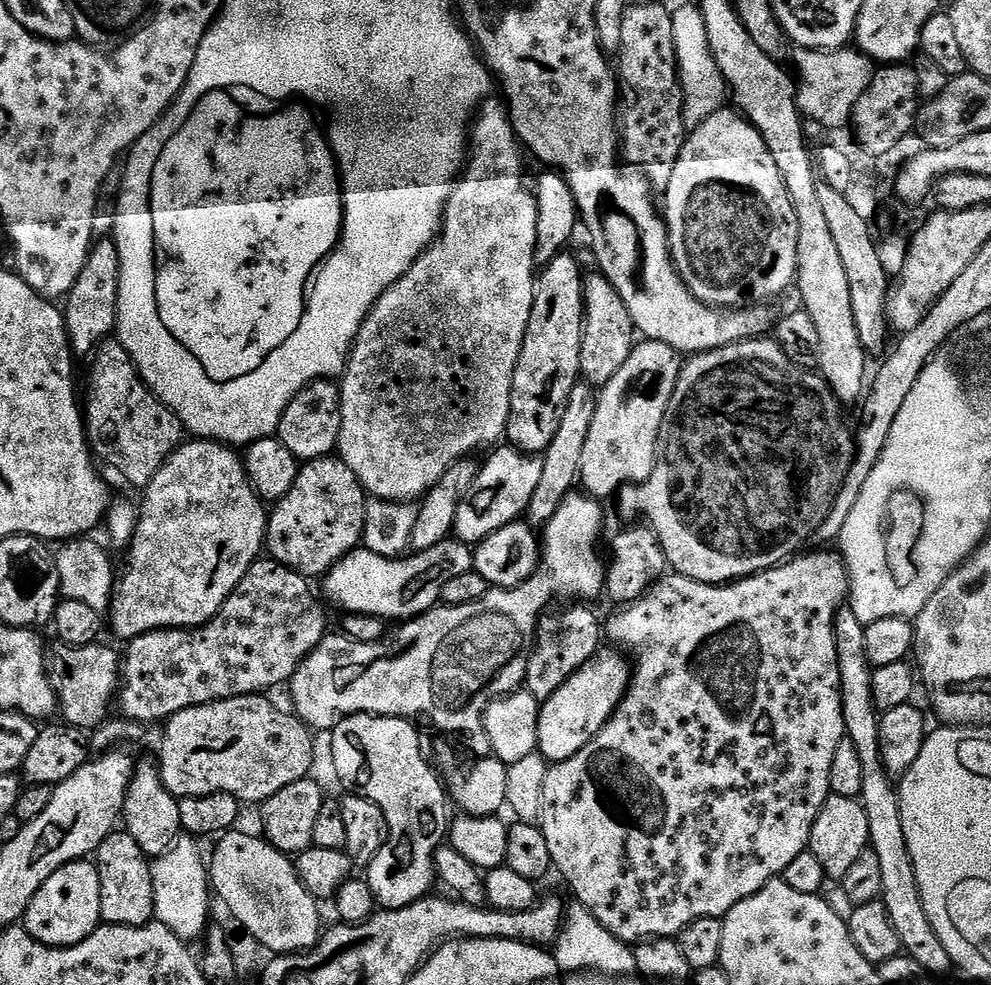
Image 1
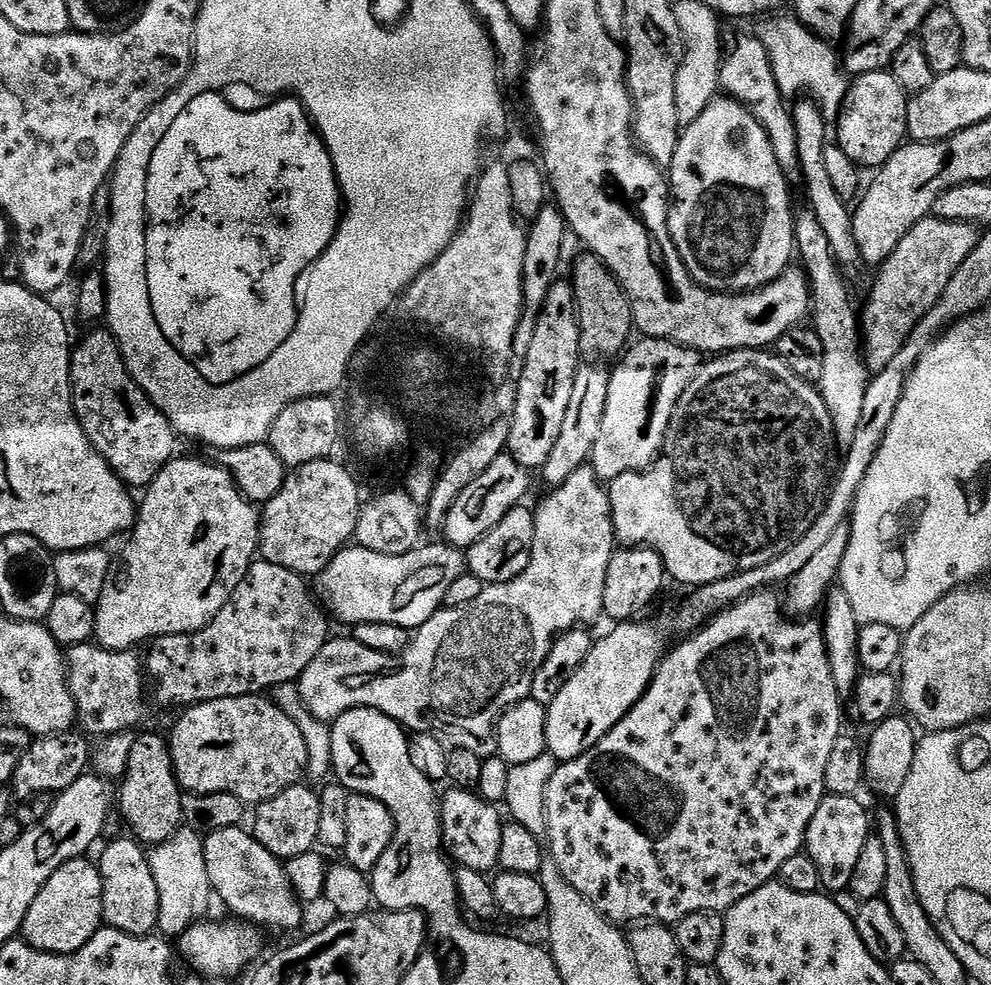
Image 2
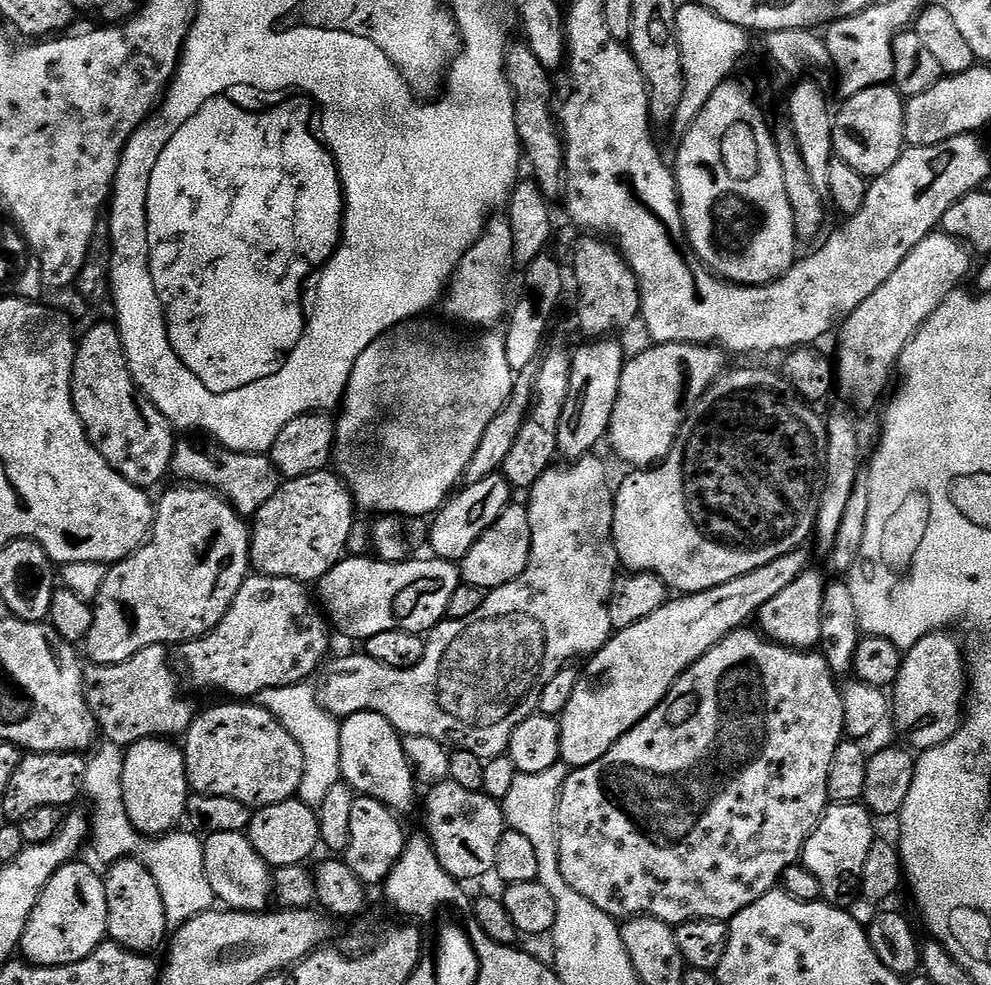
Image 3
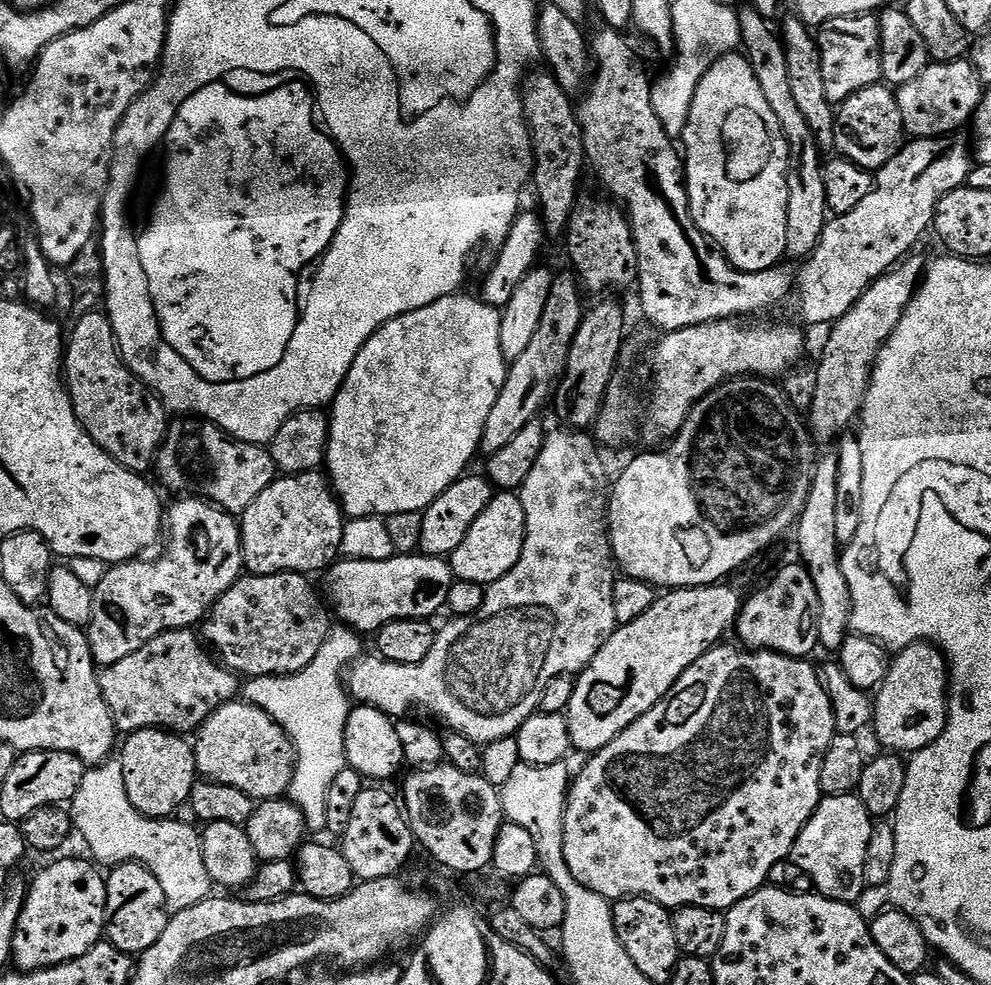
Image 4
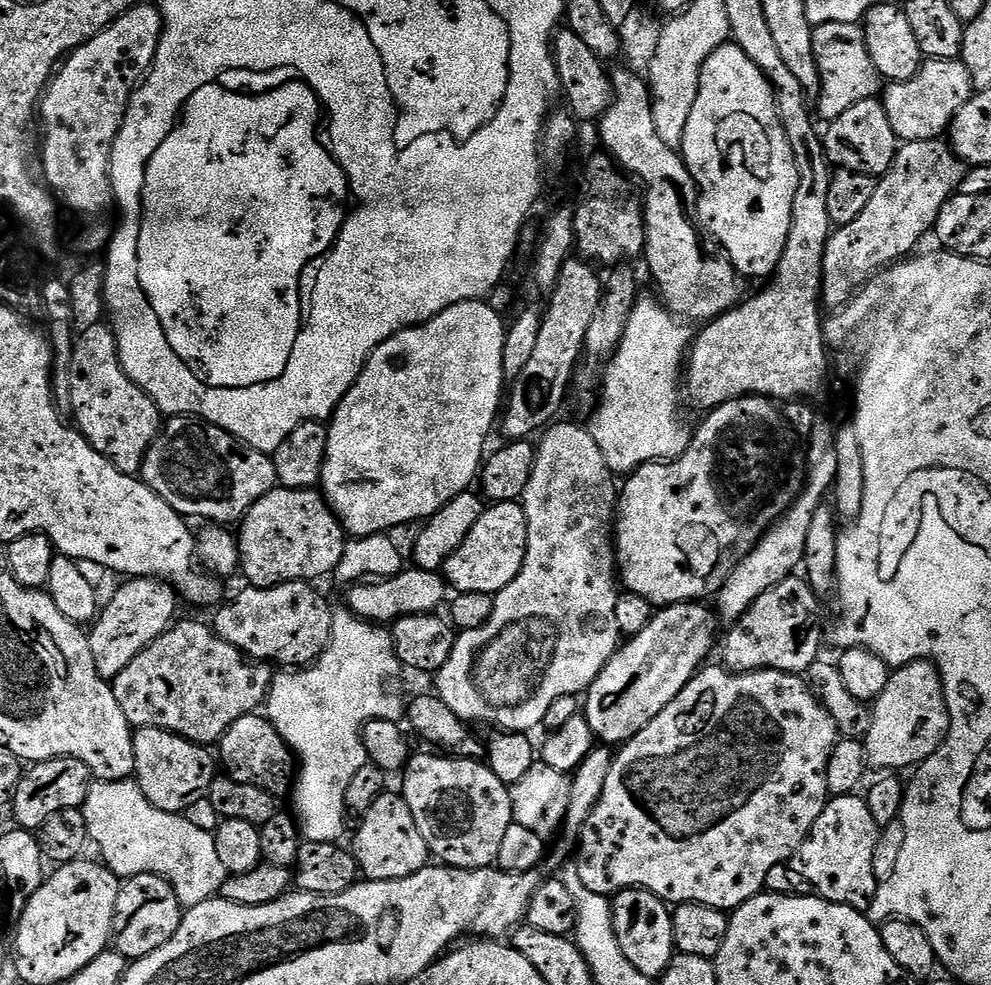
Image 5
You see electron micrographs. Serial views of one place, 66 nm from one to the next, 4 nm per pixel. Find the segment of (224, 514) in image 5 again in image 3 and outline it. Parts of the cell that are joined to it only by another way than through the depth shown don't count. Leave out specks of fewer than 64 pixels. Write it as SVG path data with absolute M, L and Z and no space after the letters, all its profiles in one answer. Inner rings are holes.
M200 440L175 441L170 472L173 477L177 476L177 481L193 482L216 489L245 518L255 517L256 512L274 496L282 483L280 473L272 464L271 455L259 452L236 452L235 449L223 447L216 442L208 442L208 445L204 445Z

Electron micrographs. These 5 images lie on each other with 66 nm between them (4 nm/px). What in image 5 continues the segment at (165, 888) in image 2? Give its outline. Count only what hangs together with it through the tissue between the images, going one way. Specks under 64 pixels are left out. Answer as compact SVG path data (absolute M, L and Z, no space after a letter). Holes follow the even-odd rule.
M131 779L93 781L88 787L82 811L89 839L94 844L96 842L105 867L111 869L118 878L128 879L142 873L160 876L168 881L180 904L186 908L200 905L219 891L221 881L211 878L215 859L213 833L204 830L181 813L158 810L145 798L135 781Z

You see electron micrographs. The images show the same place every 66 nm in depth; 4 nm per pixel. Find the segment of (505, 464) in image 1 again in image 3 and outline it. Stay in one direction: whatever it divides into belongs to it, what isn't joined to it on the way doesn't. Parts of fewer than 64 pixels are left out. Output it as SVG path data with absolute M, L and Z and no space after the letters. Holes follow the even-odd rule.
M503 474L487 476L462 488L445 500L439 512L431 517L432 529L428 532L428 540L433 548L431 551L437 557L453 562L463 560L467 552L514 500L514 489Z

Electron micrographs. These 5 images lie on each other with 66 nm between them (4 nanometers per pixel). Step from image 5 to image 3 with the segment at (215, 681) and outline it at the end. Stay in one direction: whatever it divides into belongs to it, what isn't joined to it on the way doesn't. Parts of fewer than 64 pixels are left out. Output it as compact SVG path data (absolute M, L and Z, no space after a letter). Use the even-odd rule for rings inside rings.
M155 644L143 648L134 654L134 658L121 664L87 665L84 690L103 739L116 742L126 750L140 740L176 738L187 732L192 725L194 711L191 702L180 693L180 684L168 661L168 652L165 645Z

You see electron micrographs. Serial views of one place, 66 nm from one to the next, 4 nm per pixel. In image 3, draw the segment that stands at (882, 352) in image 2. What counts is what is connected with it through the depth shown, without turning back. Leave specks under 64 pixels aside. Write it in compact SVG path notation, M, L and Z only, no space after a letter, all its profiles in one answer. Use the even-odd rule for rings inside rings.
M943 230L922 238L898 268L839 325L840 341L834 355L838 392L852 399L851 407L872 408L880 400L888 379L893 379L902 350L930 313L948 295L952 279L968 268L969 249Z

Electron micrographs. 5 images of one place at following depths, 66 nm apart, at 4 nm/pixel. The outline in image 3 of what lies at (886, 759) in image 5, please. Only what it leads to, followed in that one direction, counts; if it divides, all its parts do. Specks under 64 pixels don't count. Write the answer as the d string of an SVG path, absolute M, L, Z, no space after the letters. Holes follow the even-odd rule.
M951 631L932 632L929 636L923 636L912 648L907 649L896 683L890 688L891 719L894 724L896 720L897 730L908 735L907 743L916 750L933 748L946 742L959 730L962 723L962 713L966 708L966 652L961 641L959 644L948 632Z

